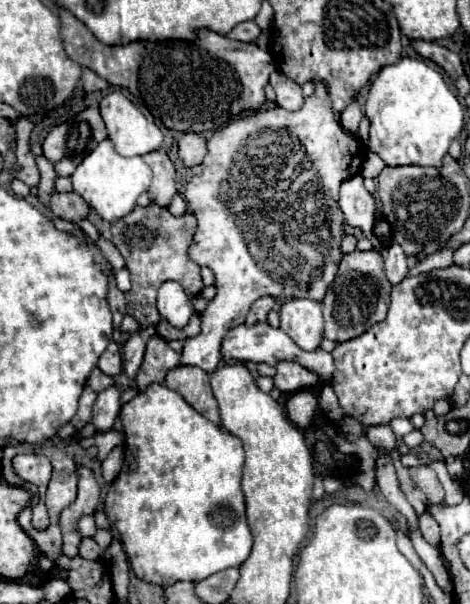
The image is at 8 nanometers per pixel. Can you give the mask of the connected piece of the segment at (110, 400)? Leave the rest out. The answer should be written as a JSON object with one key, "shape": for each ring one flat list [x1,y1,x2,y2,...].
{"shape":[[111,385,97,395,93,419,117,419,119,409,121,409,121,391,115,385]]}

